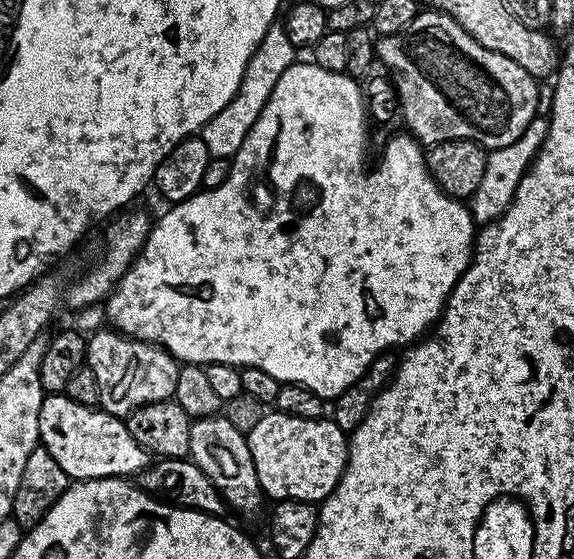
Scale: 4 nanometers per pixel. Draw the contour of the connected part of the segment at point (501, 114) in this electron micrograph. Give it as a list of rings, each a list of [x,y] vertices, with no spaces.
[[[424,10],[416,15],[414,22],[398,34],[382,36],[376,40],[376,58],[388,68],[388,74],[396,92],[400,96],[400,114],[403,123],[408,123],[407,131],[415,136],[421,145],[431,146],[447,140],[473,140],[485,150],[510,146],[518,134],[530,126],[537,116],[540,104],[541,85],[518,62],[486,50],[454,18],[445,12]]]

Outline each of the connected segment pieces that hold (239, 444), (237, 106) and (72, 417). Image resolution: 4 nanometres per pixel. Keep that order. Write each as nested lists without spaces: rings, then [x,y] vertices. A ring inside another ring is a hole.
[[[224,414],[201,416],[193,419],[190,426],[190,450],[192,463],[214,482],[221,498],[229,509],[236,512],[256,512],[266,500],[258,482],[258,470],[254,470],[254,458],[250,458],[247,435],[240,433]]]
[[[277,22],[270,25],[262,42],[258,42],[242,74],[242,82],[234,98],[221,112],[214,114],[214,118],[210,118],[210,122],[206,122],[206,126],[198,133],[200,140],[206,142],[209,157],[231,158],[235,156],[242,142],[246,142],[246,134],[250,134],[254,122],[258,122],[258,114],[262,114],[262,106],[266,106],[270,94],[274,94],[274,85],[278,82],[278,78],[282,78],[282,73],[289,66],[297,63],[297,60],[298,49],[290,42],[290,38],[286,38],[283,23]]]
[[[65,394],[45,395],[42,410],[38,410],[38,430],[42,447],[54,454],[54,462],[73,481],[132,478],[150,464],[150,453],[134,442],[121,417],[111,416],[96,406],[79,405]]]

